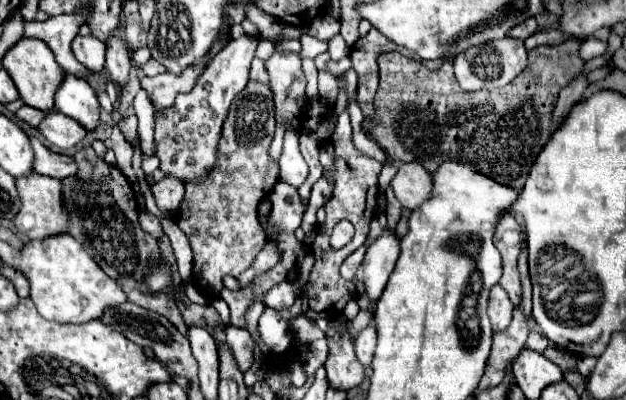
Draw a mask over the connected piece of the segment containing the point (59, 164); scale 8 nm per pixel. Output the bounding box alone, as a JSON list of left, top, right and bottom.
[31,138,77,180]

